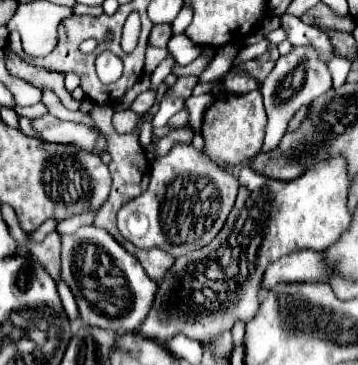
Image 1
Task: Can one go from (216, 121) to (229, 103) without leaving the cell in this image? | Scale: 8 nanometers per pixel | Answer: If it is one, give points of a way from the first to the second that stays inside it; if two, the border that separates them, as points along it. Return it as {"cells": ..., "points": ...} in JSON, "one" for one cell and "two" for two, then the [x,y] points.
{"cells":"one","points":[[225,113]]}

